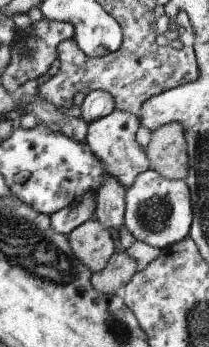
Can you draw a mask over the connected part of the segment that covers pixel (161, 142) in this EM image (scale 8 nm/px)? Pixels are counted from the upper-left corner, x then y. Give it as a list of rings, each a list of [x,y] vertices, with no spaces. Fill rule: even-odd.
[[[173,121],[152,132],[145,149],[149,169],[169,180],[184,180],[189,172],[187,143],[182,126]]]

